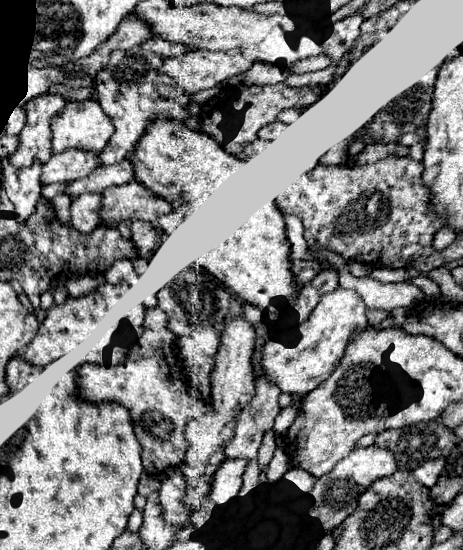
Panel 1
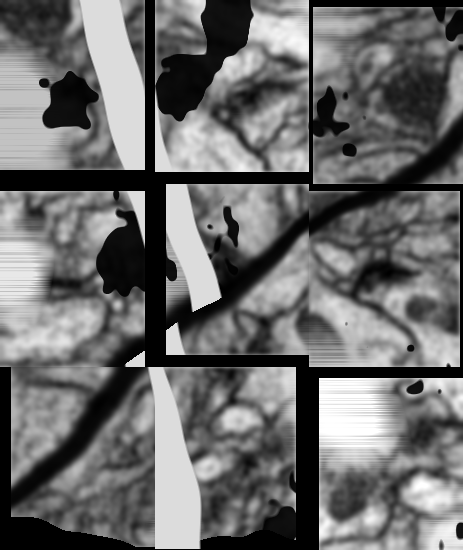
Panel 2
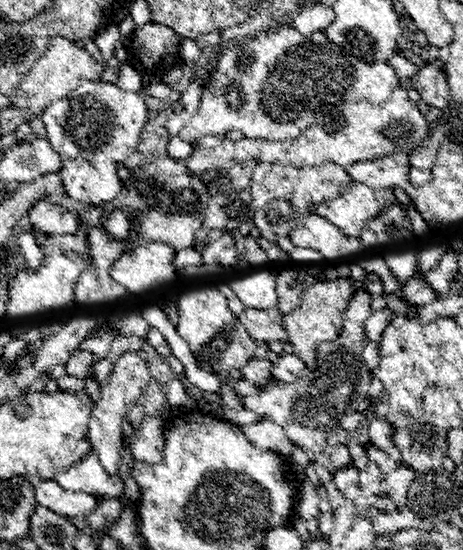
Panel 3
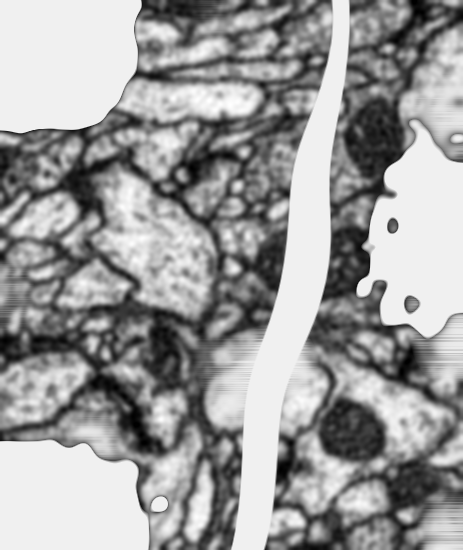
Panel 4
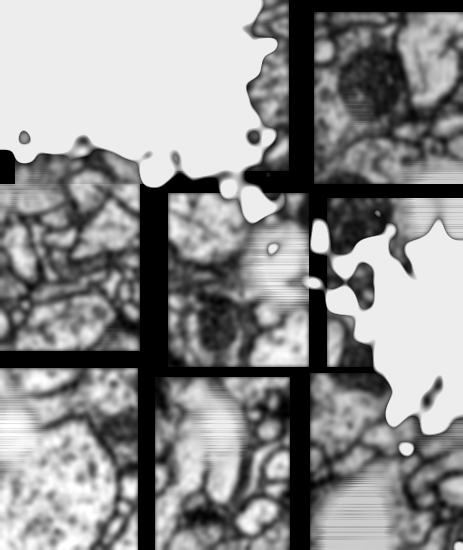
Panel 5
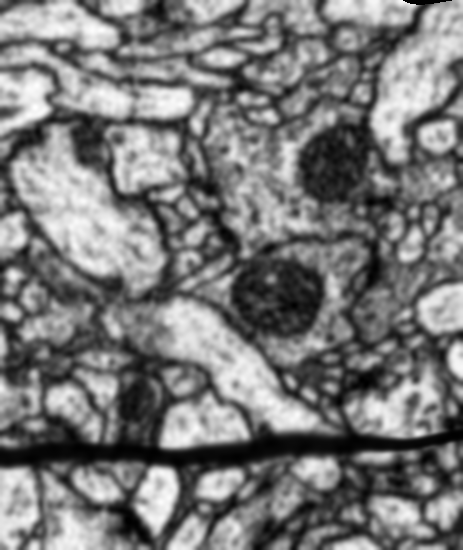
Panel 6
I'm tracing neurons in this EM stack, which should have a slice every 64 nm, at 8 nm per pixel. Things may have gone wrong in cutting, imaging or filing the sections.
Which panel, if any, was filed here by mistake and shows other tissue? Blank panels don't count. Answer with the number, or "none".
3

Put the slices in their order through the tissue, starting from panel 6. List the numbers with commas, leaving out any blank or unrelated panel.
6, 5, 4, 2, 1

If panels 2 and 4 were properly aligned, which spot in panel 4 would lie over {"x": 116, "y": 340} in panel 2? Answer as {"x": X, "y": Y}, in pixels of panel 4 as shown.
{"x": 110, "y": 387}

